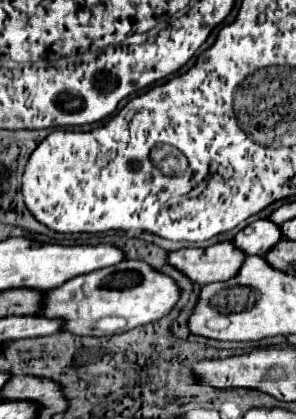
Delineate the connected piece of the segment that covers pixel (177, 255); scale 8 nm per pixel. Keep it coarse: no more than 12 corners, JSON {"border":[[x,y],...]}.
{"border":[[233,242],[169,252],[195,284],[237,276],[245,254]]}

